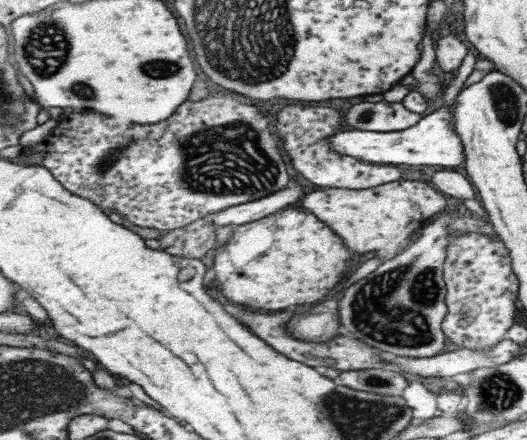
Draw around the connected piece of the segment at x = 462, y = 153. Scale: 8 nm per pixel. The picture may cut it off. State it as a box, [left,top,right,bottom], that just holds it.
[332,51,480,170]

